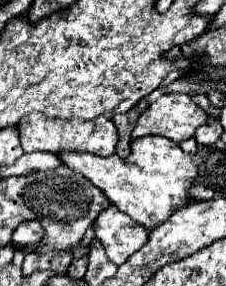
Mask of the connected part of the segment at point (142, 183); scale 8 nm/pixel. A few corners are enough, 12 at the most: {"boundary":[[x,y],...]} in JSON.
{"boundary":[[158,136],[130,156],[58,152],[148,230],[188,202],[190,154]]}

